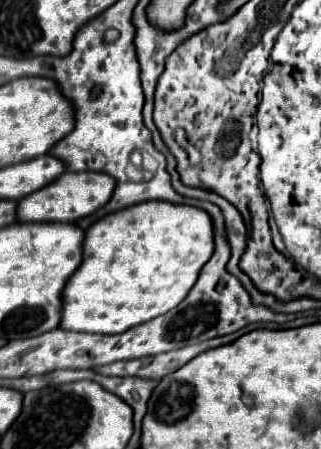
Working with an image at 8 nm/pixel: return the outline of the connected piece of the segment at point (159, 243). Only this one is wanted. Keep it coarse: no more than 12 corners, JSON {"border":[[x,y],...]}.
{"border":[[139,202],[89,226],[61,328],[119,334],[175,308],[211,216]]}

